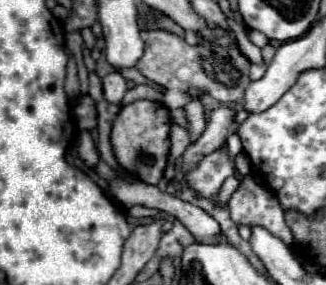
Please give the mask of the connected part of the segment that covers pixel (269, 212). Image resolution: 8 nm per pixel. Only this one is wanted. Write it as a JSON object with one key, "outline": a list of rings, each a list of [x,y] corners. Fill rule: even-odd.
{"outline":[[[252,175],[244,177],[242,185],[232,195],[228,207],[230,219],[236,225],[260,225],[278,239],[282,239],[290,249],[296,245],[294,233],[286,225],[284,209],[280,207],[276,197]]]}

